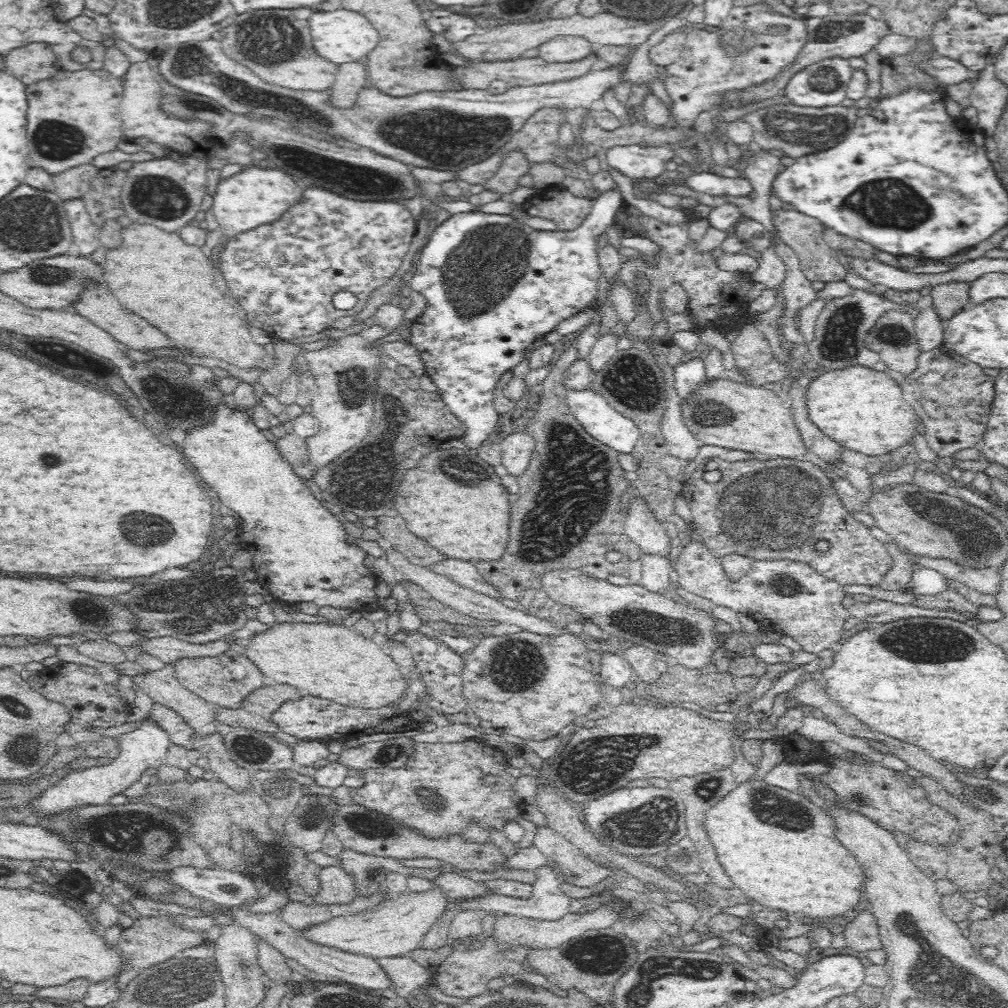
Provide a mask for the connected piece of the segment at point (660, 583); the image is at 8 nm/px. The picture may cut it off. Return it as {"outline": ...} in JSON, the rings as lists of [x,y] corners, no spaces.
{"outline":[[[641,555],[642,562],[640,584],[654,593],[672,593],[673,585],[669,580],[670,559]]]}

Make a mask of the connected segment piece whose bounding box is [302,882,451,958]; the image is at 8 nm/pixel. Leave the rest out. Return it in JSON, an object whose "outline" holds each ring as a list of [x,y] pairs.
{"outline":[[[432,882],[432,886],[426,888],[426,890],[420,890],[420,892],[414,890],[413,892],[408,889],[390,898],[380,899],[378,903],[368,906],[368,908],[364,908],[362,911],[353,914],[342,914],[327,922],[312,926],[312,928],[308,928],[308,930],[304,930],[302,933],[312,940],[360,955],[378,958],[402,957],[416,949],[424,935],[432,928],[432,924],[438,924],[440,916],[446,914],[446,910],[448,910],[451,904],[448,902],[448,897],[438,883]]]}

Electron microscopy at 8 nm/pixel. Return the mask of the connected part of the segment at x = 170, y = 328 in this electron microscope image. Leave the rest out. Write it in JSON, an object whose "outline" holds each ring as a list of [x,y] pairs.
{"outline":[[[132,223],[122,230],[122,236],[124,236],[124,244],[120,248],[116,246],[107,250],[104,278],[114,298],[124,308],[148,320],[150,324],[158,326],[176,342],[182,344],[182,340],[186,340],[184,346],[198,348],[198,352],[202,352],[208,358],[216,358],[216,360],[222,360],[222,362],[228,362],[238,368],[246,368],[246,370],[266,363],[264,359],[266,348],[254,342],[250,330],[244,324],[240,328],[240,318],[232,314],[234,310],[232,304],[222,296],[220,288],[214,286],[216,278],[212,274],[212,268],[208,266],[206,256],[202,254],[198,246],[188,246],[176,234],[166,233],[150,224]]]}

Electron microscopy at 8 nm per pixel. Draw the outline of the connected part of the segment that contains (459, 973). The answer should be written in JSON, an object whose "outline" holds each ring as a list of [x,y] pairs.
{"outline":[[[490,936],[484,940],[483,945],[480,948],[469,950],[467,947],[458,947],[446,957],[446,959],[437,966],[429,966],[427,968],[430,971],[431,976],[434,976],[434,984],[438,984],[441,992],[445,995],[450,995],[459,998],[471,999],[476,994],[484,994],[488,992],[487,985],[490,980],[496,977],[503,977],[504,975],[511,975],[514,979],[520,981],[523,985],[528,987],[540,987],[547,989],[552,994],[560,997],[568,996],[567,990],[556,990],[556,986],[550,986],[544,976],[538,975],[532,971],[529,971],[523,964],[524,956],[526,952],[531,950],[512,950],[512,952],[506,952],[506,954],[498,954],[494,950],[494,944],[490,940]]]}

